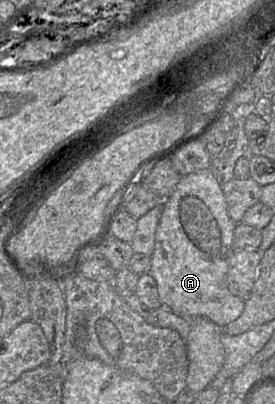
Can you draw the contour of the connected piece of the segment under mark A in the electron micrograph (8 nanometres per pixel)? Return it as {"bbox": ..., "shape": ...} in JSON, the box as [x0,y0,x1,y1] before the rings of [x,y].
{"bbox":[149,169,245,327],"shape":[[[211,169],[181,176],[172,194],[163,200],[163,213],[151,255],[149,274],[155,279],[163,307],[186,318],[208,318],[219,327],[225,327],[243,312],[245,300],[233,295],[227,286],[228,259],[233,253],[232,243],[236,223],[228,213],[222,185]]]}

